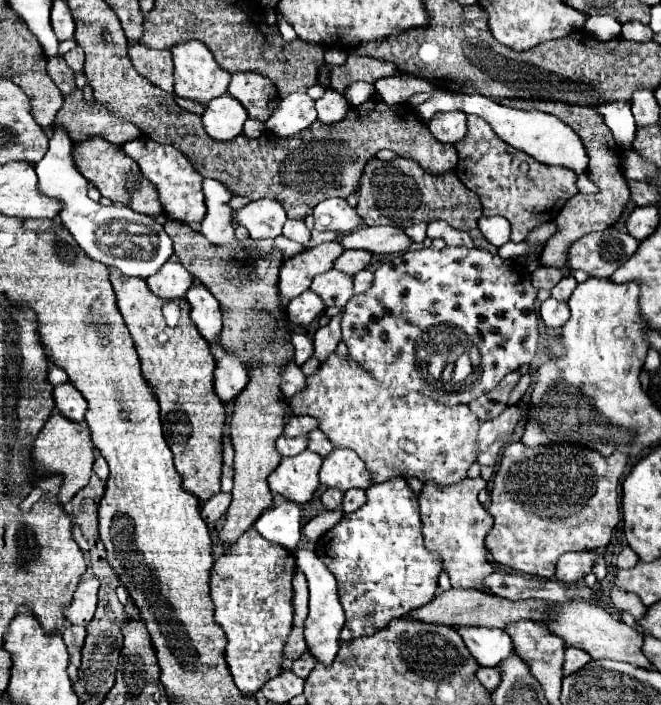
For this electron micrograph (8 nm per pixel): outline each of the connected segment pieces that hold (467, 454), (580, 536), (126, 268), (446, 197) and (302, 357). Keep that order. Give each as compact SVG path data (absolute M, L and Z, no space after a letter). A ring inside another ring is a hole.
M332 352L328 360L320 364L316 374L306 378L306 388L296 392L288 404L294 414L308 414L316 418L318 428L330 438L334 448L354 450L364 460L374 484L392 476L402 476L418 478L420 482L434 482L438 486L450 486L462 482L470 464L476 460L474 444L480 420L468 410L468 406L446 406L418 392L410 392L400 398L390 396L388 390L380 388L348 354L338 356L338 352Z
M520 442L508 444L488 508L494 526L486 536L486 548L494 560L530 576L552 578L562 554L604 548L620 520L618 480L626 460L620 452L604 458L576 444L546 444L534 450Z
M62 128L50 134L50 148L46 156L36 164L38 190L44 196L60 200L62 212L58 214L62 224L74 236L78 246L96 262L118 268L126 276L148 278L158 272L160 266L172 256L172 240L164 232L162 224L146 214L136 214L128 206L110 204L102 206L88 198L88 180L80 174L72 158L72 140L64 134ZM126 254L126 256L114 256Z
M372 158L366 164L360 180L356 212L366 222L366 226L390 224L402 230L416 222L444 220L458 230L466 230L472 236L474 246L486 248L490 254L498 254L498 248L488 244L478 230L476 222L482 216L482 204L478 196L472 190L468 190L454 172L434 176L430 172L424 172L414 160L396 158L392 162L382 162L378 158Z
M292 334L292 344L294 344L294 360L298 366L302 366L310 358L314 346L310 338L306 338L304 334Z

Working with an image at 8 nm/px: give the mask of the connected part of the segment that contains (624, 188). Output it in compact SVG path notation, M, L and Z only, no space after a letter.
M502 100L500 104L510 106L510 108L518 108L518 110L540 110L540 112L548 112L558 116L562 122L566 122L582 140L590 164L588 164L588 178L598 186L596 194L576 194L572 196L564 208L560 210L560 214L554 218L558 232L546 242L542 254L540 254L540 264L546 268L558 268L562 270L564 276L568 276L572 270L568 266L568 248L572 242L576 242L578 238L582 238L588 232L596 232L596 230L606 230L614 224L614 220L620 218L622 208L628 202L630 190L628 184L622 176L622 160L620 160L620 148L616 146L610 128L606 128L602 116L598 116L598 112L590 106L574 106L574 104L566 104L566 102L550 102L550 100Z

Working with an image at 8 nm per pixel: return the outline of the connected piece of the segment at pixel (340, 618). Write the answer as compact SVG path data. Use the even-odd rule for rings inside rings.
M300 546L298 550L294 550L294 558L296 558L296 566L304 572L306 580L308 580L308 588L310 588L310 614L306 618L306 624L304 624L304 628L306 628L304 636L306 636L308 650L318 662L332 664L332 660L338 652L340 630L344 626L344 610L340 606L340 600L338 600L334 574L326 568L326 564L322 564L322 560L318 560L316 552L306 548L306 546Z

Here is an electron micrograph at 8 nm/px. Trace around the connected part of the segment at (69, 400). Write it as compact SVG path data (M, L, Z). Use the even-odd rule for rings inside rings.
M70 382L54 388L54 402L62 416L66 416L76 424L84 424L84 414L88 410L88 404L84 396Z

